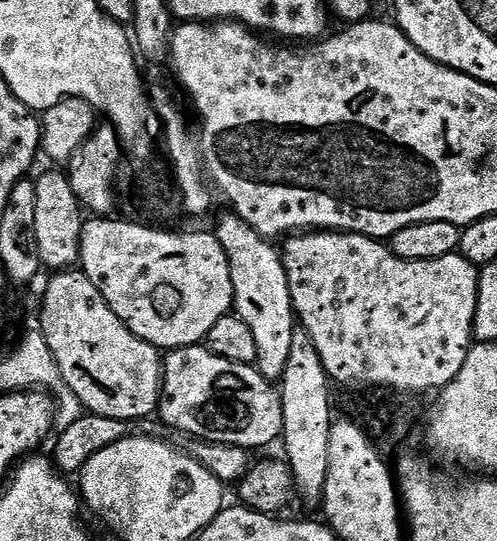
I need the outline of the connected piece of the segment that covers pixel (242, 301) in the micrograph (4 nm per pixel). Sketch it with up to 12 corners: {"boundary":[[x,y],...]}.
{"boundary":[[233,211],[212,229],[256,368],[281,382],[296,328],[282,254]]}

